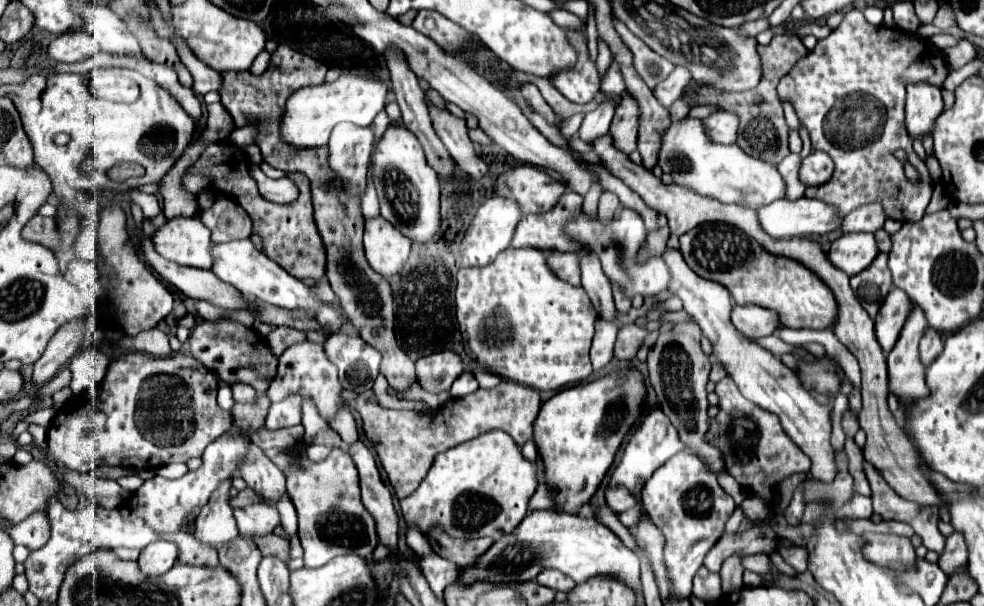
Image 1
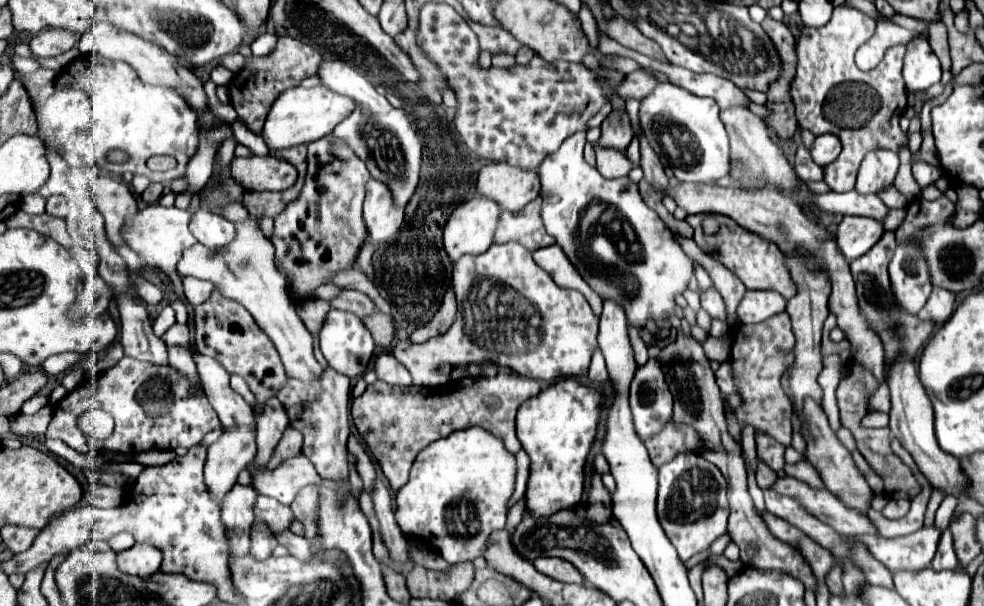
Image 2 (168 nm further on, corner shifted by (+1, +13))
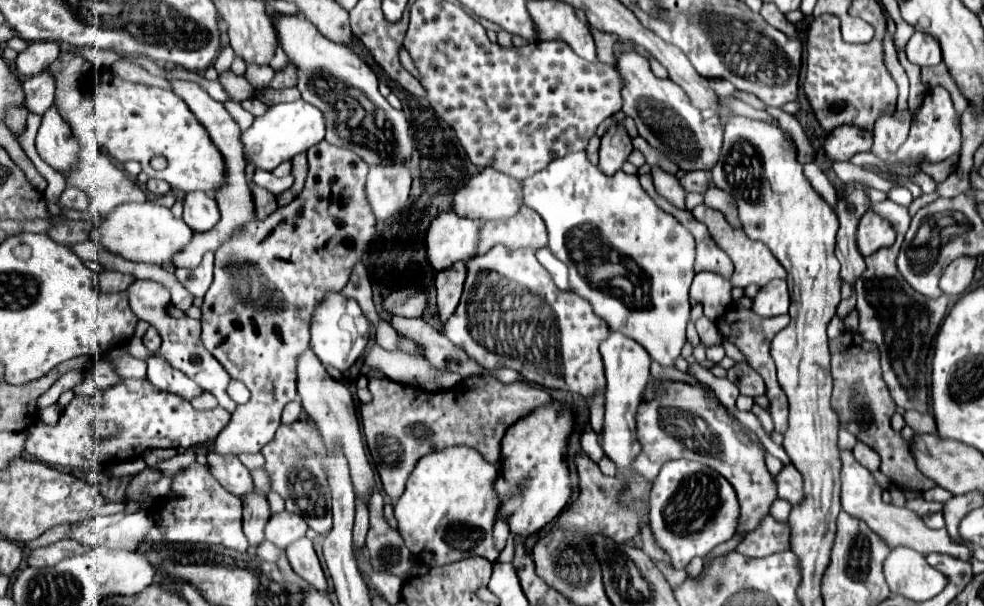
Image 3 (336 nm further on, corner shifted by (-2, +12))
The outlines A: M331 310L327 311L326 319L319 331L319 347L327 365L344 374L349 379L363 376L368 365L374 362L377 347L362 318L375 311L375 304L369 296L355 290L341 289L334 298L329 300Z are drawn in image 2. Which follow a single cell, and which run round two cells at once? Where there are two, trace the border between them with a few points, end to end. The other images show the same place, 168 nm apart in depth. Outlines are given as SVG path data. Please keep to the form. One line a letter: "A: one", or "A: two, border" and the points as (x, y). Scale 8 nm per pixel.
A: two, border (331, 310), (337, 309), (351, 312), (361, 319)

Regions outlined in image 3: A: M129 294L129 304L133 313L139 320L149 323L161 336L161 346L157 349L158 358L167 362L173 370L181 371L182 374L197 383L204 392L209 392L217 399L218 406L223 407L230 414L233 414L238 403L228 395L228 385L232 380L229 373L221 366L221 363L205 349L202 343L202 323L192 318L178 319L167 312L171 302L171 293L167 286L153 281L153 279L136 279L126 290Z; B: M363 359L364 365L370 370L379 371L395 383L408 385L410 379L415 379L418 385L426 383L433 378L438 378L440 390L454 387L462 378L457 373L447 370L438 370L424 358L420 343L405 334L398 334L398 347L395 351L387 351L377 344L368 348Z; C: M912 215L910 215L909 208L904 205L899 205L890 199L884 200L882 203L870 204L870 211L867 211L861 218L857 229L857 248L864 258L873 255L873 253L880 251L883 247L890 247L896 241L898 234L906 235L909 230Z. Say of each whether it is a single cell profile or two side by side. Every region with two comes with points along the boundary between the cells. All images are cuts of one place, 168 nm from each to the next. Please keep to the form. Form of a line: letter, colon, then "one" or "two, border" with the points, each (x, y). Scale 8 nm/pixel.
A: one
B: two, border (397, 350), (407, 354), (423, 356)
C: two, border (870, 210), (878, 212), (897, 234)

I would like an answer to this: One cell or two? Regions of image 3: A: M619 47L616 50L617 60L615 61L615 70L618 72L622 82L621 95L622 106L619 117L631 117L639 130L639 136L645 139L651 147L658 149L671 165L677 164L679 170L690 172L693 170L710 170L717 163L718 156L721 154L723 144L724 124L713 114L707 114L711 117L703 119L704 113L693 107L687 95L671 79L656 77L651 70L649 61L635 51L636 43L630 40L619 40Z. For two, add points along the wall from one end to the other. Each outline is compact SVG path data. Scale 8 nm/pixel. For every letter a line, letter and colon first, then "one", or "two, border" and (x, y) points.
A: one

